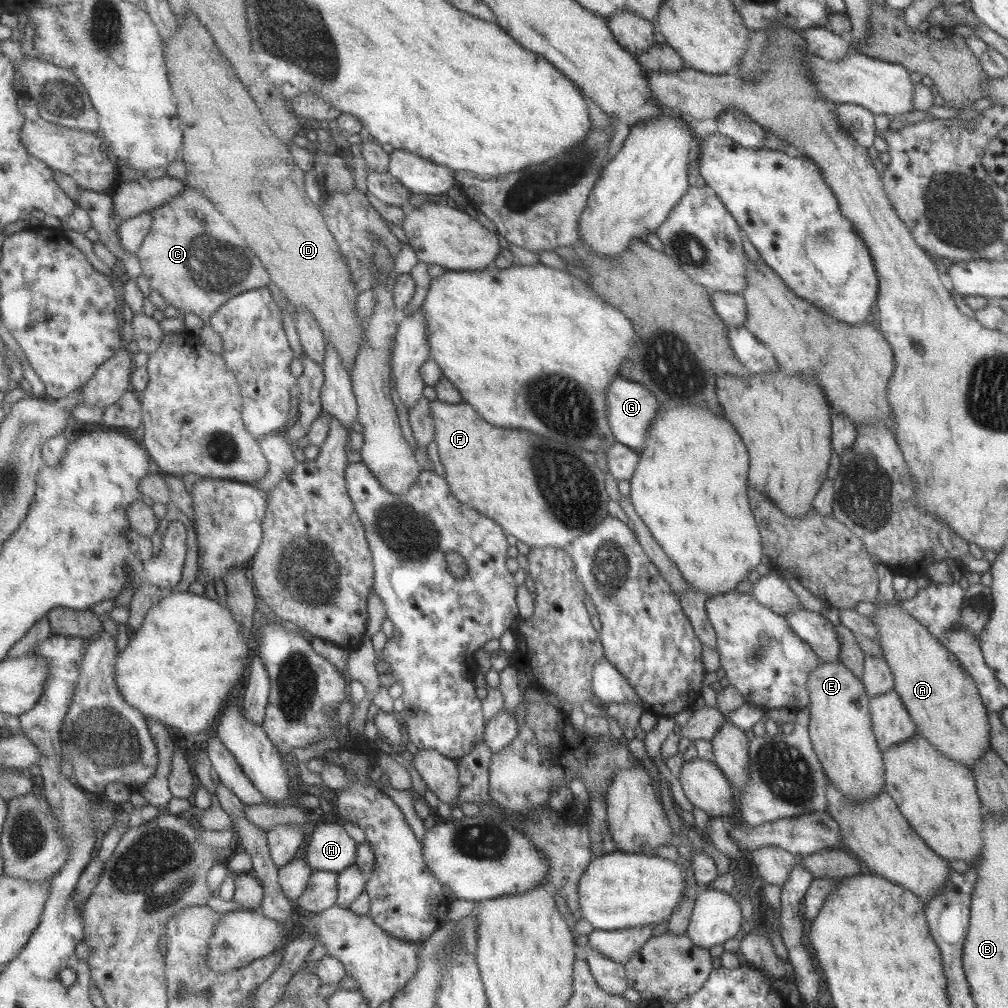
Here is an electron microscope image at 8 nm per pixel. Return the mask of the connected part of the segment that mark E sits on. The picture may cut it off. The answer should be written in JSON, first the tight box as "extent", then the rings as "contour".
{"extent":[806,662,884,802],"contour":[[[820,662],[819,666],[810,672],[806,682],[806,689],[808,690],[808,697],[810,700],[810,703],[807,706],[808,711],[810,712],[808,720],[808,737],[812,744],[813,752],[816,754],[817,760],[820,762],[822,771],[826,776],[826,780],[830,782],[845,798],[848,798],[848,800],[854,800],[855,802],[866,800],[866,798],[872,798],[872,796],[882,792],[884,783],[882,752],[879,752],[879,749],[877,748],[876,740],[872,731],[869,714],[869,697],[865,694],[862,681],[857,680],[855,675],[852,672],[849,672],[849,670],[847,670],[847,668],[845,668],[845,666],[840,662]]]}

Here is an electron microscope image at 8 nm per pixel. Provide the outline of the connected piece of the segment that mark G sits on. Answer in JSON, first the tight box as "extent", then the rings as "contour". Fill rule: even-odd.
{"extent":[605,376,661,452],"contour":[[[615,376],[615,379],[605,390],[605,403],[605,418],[615,440],[630,448],[633,452],[641,452],[645,444],[647,429],[649,429],[651,421],[655,419],[655,415],[661,407],[660,402],[641,384]]]}

